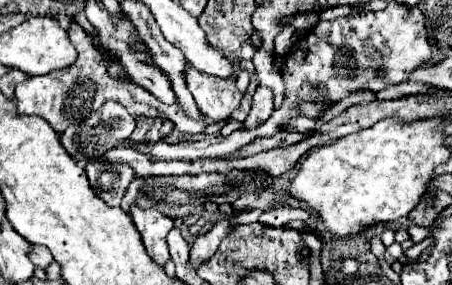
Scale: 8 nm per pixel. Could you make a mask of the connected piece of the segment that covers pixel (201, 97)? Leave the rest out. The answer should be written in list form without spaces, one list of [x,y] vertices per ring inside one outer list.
[[[197,70],[187,72],[187,88],[193,94],[199,110],[213,122],[231,120],[233,110],[237,110],[243,100],[235,80],[203,76]]]

